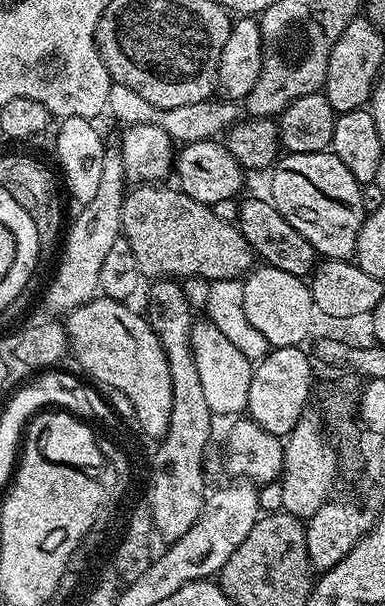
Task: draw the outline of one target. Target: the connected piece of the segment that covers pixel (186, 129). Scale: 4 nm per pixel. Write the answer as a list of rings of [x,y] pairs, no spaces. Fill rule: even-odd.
[[[112,82],[109,99],[107,100],[108,114],[112,114],[121,125],[157,125],[165,131],[174,142],[187,144],[189,142],[208,141],[224,134],[232,125],[242,120],[245,109],[242,104],[222,99],[208,99],[201,103],[191,103],[188,106],[159,109],[146,102],[141,95],[125,87],[124,84]]]

